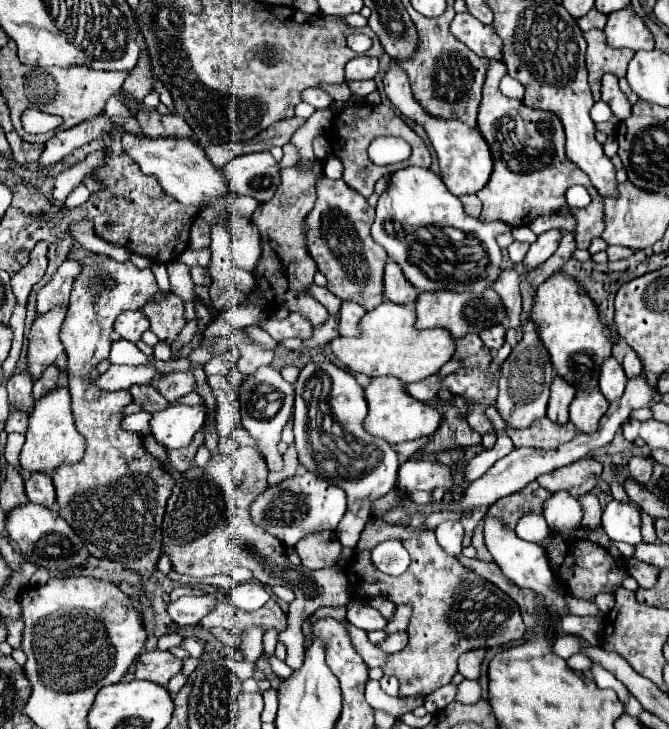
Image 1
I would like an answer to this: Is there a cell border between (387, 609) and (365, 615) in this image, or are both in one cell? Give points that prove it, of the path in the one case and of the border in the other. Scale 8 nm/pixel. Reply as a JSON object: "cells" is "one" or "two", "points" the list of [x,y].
{"cells":"two","points":[[368,602],[373,608],[376,608],[380,612],[380,615],[388,623]]}

